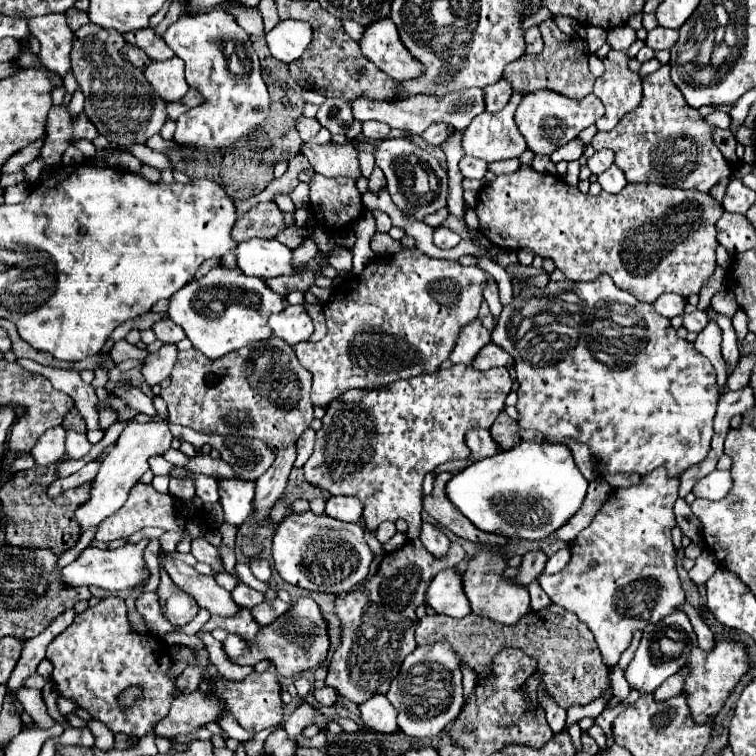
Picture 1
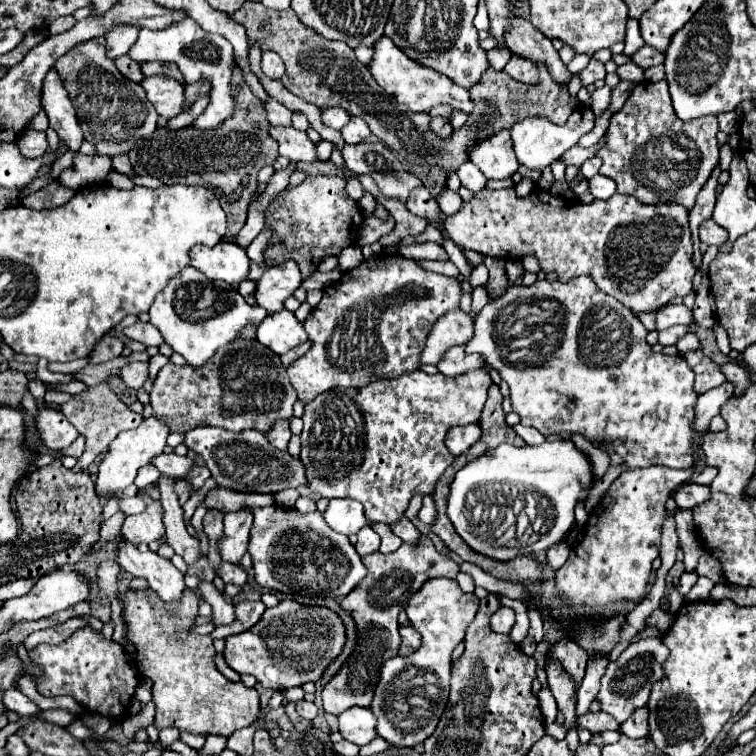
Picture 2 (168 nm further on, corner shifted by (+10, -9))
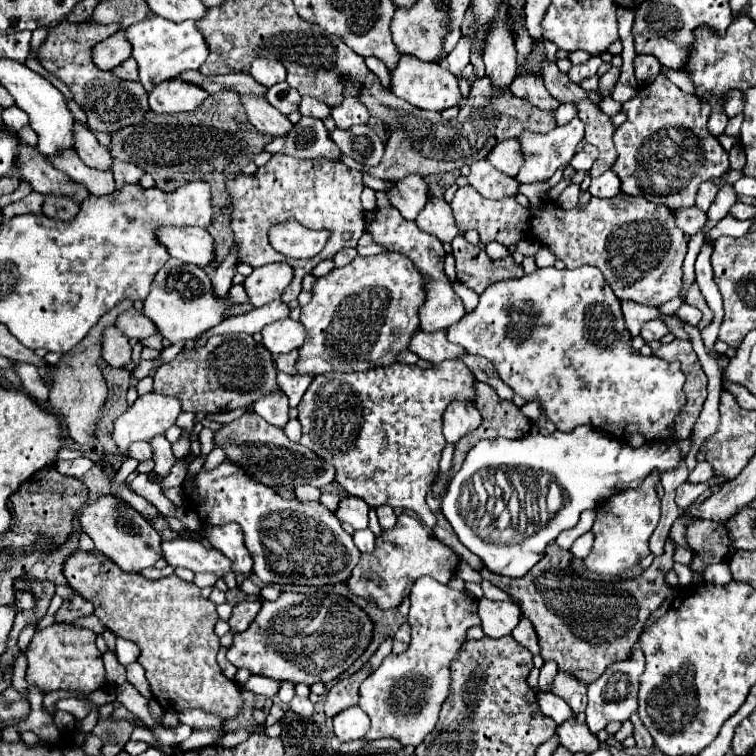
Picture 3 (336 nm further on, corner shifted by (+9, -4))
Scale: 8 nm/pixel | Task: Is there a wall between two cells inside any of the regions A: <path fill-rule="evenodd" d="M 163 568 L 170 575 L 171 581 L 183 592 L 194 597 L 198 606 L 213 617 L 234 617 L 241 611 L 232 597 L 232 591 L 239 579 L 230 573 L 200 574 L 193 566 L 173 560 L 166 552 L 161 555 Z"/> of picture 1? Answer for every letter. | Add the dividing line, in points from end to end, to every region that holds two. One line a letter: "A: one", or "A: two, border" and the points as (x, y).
A: two, border (214, 574), (214, 579), (230, 592)

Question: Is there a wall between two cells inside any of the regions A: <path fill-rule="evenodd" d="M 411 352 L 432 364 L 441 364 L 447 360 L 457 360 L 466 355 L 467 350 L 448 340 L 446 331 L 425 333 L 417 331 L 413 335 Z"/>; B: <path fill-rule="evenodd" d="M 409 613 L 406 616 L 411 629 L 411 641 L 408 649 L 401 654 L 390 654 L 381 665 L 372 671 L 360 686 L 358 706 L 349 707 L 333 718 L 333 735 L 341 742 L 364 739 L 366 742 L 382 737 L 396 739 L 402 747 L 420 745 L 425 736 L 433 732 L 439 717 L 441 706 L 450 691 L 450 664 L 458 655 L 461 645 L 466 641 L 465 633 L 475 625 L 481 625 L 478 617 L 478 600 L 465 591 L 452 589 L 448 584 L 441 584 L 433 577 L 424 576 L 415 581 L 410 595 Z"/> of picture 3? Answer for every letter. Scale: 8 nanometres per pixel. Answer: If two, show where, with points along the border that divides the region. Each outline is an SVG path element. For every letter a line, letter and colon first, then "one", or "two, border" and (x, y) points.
A: one
B: two, border (358, 705), (369, 718), (369, 728), (364, 738)

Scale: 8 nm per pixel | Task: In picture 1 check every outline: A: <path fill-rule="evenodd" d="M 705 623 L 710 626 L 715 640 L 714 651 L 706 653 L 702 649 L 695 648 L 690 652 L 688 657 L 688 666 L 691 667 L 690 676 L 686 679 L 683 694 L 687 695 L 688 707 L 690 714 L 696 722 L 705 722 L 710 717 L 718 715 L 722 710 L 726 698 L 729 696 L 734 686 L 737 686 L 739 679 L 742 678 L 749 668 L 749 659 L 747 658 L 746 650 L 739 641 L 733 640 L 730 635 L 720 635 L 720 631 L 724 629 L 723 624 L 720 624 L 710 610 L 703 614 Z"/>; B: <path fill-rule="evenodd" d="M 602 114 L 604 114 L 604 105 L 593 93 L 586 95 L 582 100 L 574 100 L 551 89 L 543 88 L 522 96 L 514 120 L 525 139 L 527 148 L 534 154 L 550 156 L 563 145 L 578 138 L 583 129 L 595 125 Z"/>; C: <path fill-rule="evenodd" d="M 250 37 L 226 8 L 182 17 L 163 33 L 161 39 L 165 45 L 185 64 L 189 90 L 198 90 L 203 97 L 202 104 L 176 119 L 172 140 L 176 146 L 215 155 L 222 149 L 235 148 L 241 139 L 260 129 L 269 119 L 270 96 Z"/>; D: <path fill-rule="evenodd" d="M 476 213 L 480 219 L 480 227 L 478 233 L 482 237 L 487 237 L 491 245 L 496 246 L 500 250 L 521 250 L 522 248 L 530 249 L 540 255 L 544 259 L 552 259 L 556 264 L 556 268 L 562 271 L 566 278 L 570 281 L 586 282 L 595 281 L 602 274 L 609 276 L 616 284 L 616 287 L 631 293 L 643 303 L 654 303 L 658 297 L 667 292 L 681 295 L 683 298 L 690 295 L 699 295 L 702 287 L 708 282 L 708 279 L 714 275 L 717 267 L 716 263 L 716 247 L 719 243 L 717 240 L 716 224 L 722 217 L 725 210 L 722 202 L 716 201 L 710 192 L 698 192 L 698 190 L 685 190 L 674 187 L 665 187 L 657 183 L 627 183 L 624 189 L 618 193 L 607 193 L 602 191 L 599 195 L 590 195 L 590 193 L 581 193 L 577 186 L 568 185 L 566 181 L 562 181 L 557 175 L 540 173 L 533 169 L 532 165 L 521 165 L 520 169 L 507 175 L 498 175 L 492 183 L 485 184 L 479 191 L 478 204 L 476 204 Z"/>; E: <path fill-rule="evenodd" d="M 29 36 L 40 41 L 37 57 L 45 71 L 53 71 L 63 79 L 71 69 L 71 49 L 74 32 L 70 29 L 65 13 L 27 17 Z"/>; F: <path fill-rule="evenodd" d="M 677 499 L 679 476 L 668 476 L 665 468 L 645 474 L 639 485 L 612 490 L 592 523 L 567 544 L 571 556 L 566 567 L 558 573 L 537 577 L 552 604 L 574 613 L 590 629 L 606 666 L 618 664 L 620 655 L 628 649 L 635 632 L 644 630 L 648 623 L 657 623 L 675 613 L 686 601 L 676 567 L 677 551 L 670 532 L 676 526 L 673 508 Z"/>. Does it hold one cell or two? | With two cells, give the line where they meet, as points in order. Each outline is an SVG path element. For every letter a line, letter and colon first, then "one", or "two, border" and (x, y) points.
A: one
B: one
C: one
D: one
E: one
F: one

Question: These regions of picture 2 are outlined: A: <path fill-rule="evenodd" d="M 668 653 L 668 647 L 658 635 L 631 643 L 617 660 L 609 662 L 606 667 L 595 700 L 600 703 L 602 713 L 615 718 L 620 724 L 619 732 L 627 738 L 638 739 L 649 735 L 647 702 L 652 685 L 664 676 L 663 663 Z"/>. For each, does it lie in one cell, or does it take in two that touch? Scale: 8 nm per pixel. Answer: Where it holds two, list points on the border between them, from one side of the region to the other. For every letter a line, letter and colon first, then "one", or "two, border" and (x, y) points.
A: two, border (646, 705), (637, 708), (620, 724)

